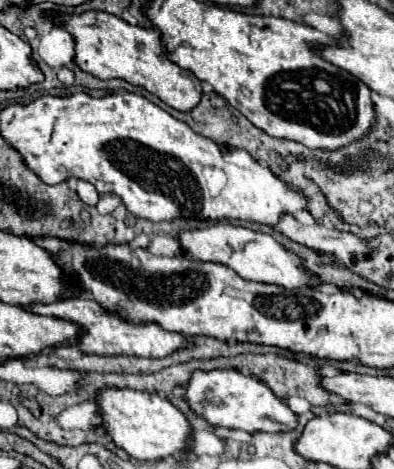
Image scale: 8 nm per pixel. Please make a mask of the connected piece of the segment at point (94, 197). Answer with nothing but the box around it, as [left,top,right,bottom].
[76,180,100,206]

